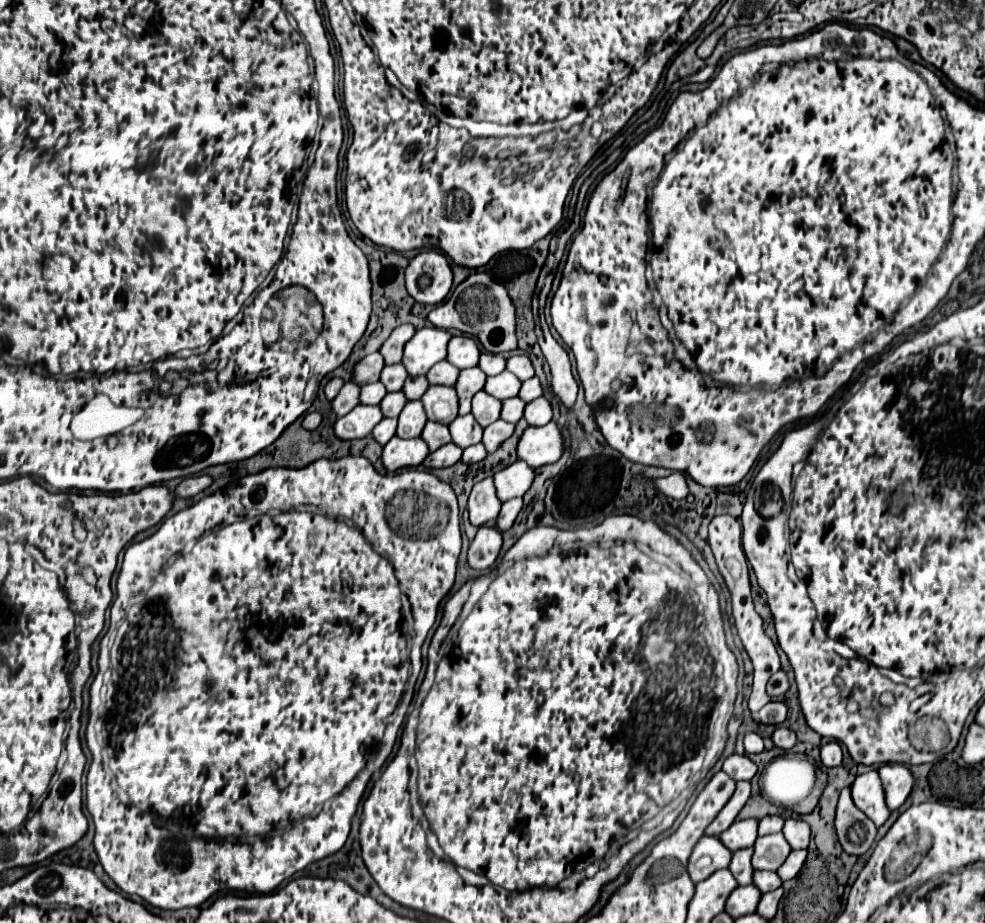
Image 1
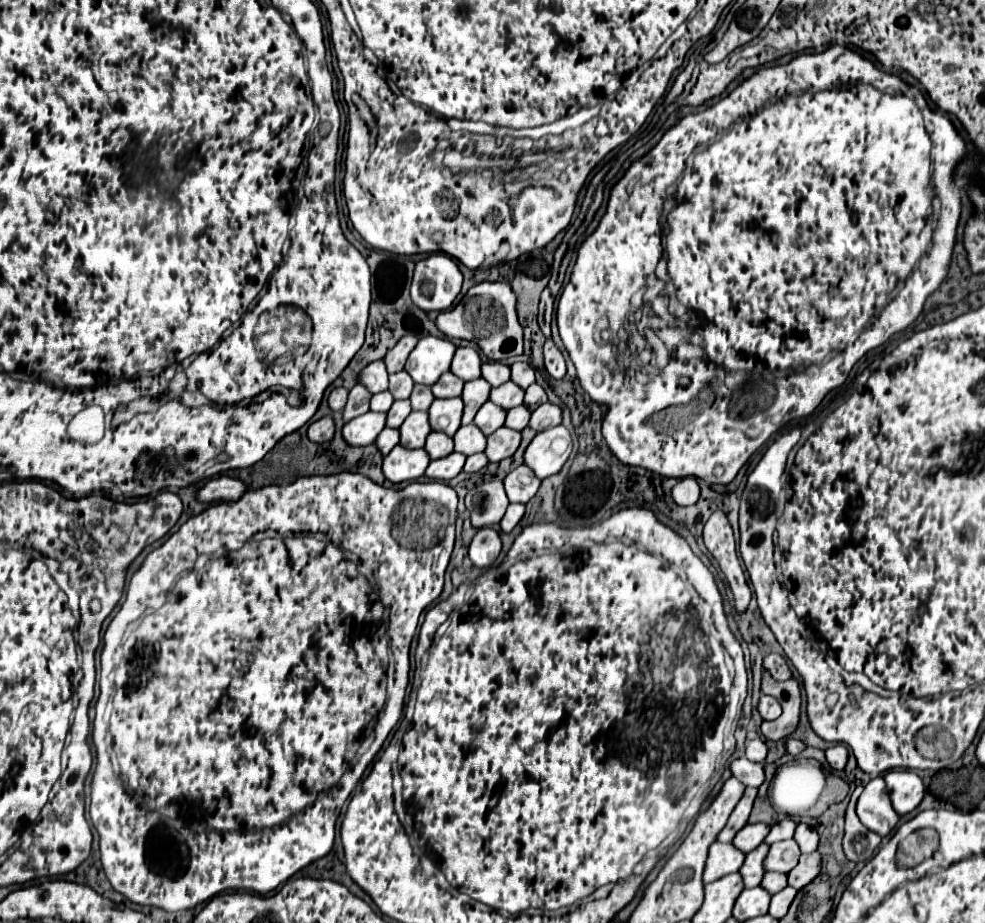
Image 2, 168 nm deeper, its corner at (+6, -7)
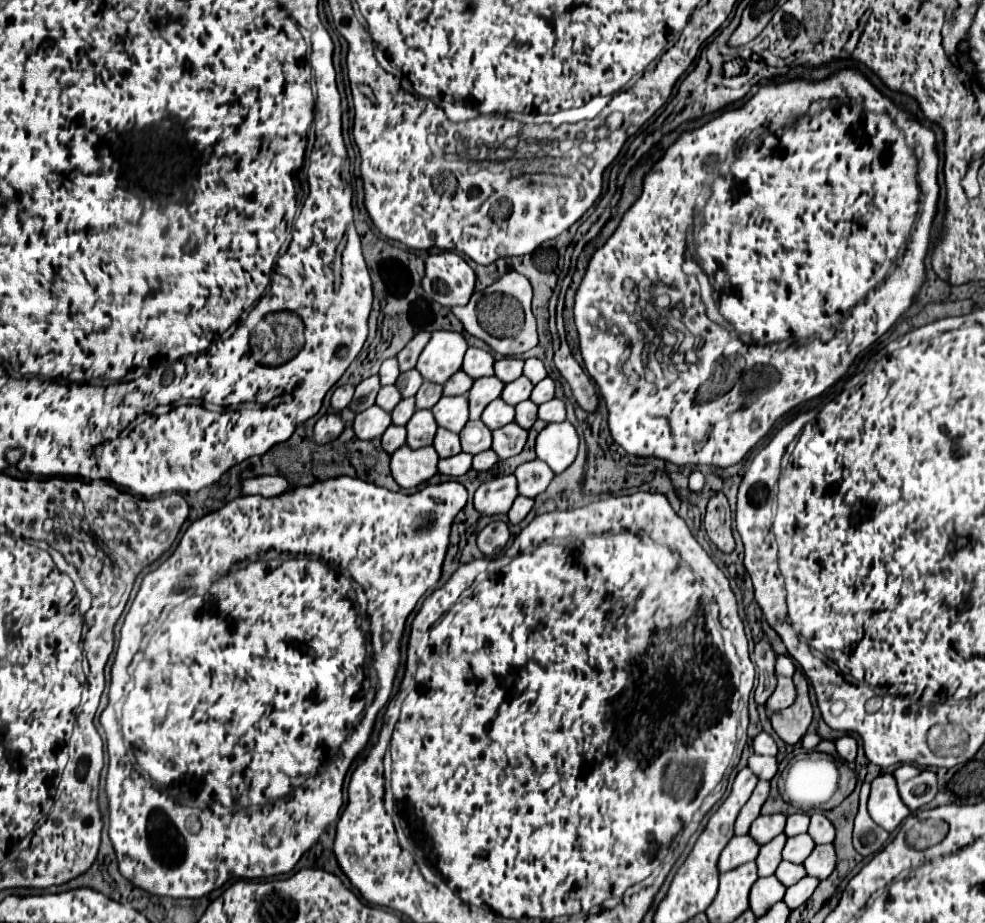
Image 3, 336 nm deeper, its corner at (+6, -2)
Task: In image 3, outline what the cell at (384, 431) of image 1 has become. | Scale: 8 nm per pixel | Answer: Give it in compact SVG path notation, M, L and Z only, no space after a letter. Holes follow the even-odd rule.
M390 426L384 436L382 436L382 448L392 454L394 450L398 450L400 446L406 444L406 428L404 426Z

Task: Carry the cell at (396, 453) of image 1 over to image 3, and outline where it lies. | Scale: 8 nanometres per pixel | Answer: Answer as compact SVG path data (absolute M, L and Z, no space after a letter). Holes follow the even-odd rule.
M402 446L392 454L390 468L400 488L414 488L430 480L438 472L436 462L438 462L438 454L432 446L418 448L418 450Z

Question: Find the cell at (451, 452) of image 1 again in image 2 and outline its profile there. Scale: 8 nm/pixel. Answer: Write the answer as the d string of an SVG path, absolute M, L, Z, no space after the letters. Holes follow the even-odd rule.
M452 453L448 457L432 461L426 469L426 477L438 479L438 481L450 481L462 471L464 463L466 463L466 457L462 453Z

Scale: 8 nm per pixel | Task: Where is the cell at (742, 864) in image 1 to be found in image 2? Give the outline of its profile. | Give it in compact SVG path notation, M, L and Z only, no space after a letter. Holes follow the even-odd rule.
M762 843L760 847L756 847L756 851L750 851L746 855L746 863L740 869L740 875L744 877L746 887L758 887L762 883L762 877L766 873L764 871L764 859L768 855L768 849L770 849L770 845Z

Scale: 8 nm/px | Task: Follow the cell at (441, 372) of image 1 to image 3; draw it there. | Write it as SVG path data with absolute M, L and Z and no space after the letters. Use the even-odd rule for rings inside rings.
M458 370L458 372L452 374L450 380L444 384L444 394L446 394L446 396L460 396L460 394L464 394L464 392L470 390L472 382L474 382L474 380L472 380L466 372Z

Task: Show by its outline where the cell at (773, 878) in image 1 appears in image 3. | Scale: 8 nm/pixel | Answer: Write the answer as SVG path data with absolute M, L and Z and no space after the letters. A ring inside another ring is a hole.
M780 862L778 870L774 872L774 876L788 888L792 884L796 884L800 878L806 876L804 866L802 864L792 864L792 862Z

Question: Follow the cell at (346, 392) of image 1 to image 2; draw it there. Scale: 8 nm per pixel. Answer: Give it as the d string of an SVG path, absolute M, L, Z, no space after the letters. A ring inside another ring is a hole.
M354 385L350 389L350 397L348 397L348 403L344 407L344 421L352 421L354 417L370 411L370 399L372 399L372 393L364 387L364 385Z

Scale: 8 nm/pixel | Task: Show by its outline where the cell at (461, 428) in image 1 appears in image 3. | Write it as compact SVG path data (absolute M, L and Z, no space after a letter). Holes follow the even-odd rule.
M482 420L476 422L466 422L466 426L460 432L460 442L462 442L462 450L468 454L478 454L490 448L492 444L492 432L484 426Z

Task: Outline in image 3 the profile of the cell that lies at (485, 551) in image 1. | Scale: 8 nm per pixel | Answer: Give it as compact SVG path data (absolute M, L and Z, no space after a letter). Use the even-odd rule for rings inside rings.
M494 520L494 522L490 522L486 528L482 528L482 530L478 532L476 544L478 544L478 550L480 550L484 556L490 558L490 556L498 554L500 550L504 550L508 538L510 538L510 530L508 530L506 522Z

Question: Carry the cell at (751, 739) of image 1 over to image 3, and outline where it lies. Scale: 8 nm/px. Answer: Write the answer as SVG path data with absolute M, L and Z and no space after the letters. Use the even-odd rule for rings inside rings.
M760 732L754 742L752 742L752 748L756 754L770 754L770 756L776 756L778 748L776 748L776 742L772 740L772 736L768 736L766 732Z

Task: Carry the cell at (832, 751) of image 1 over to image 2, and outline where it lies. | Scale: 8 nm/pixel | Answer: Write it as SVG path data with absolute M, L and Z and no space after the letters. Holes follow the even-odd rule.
M834 745L834 747L826 749L826 759L828 759L828 765L832 769L842 771L846 767L846 761L848 761L848 749L846 749L846 745Z

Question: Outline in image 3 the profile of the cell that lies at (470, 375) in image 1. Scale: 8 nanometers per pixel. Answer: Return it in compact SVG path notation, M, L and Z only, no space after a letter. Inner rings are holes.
M486 376L486 378L476 378L470 392L468 392L468 402L470 402L470 420L480 420L482 410L500 396L504 384L496 376Z

